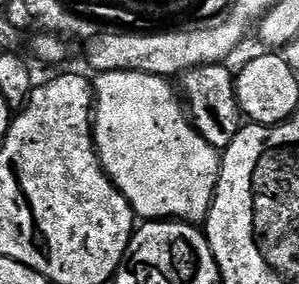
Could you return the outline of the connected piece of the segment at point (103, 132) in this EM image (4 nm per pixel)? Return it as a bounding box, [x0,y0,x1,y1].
[94,71,221,223]

